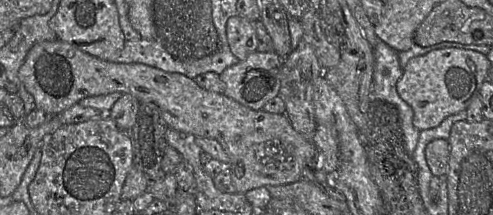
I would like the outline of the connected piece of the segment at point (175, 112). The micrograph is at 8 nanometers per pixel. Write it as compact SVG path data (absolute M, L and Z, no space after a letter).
M43 41L34 45L19 69L20 81L33 96L35 109L56 115L88 96L113 92L131 94L140 103L155 103L167 127L193 137L217 140L230 158L232 182L237 193L268 186L298 182L305 178L305 169L316 160L317 148L291 125L286 114L274 114L264 110L253 110L222 93L200 87L194 79L178 73L168 73L156 67L140 63L113 63L94 57L74 45L61 41Z

